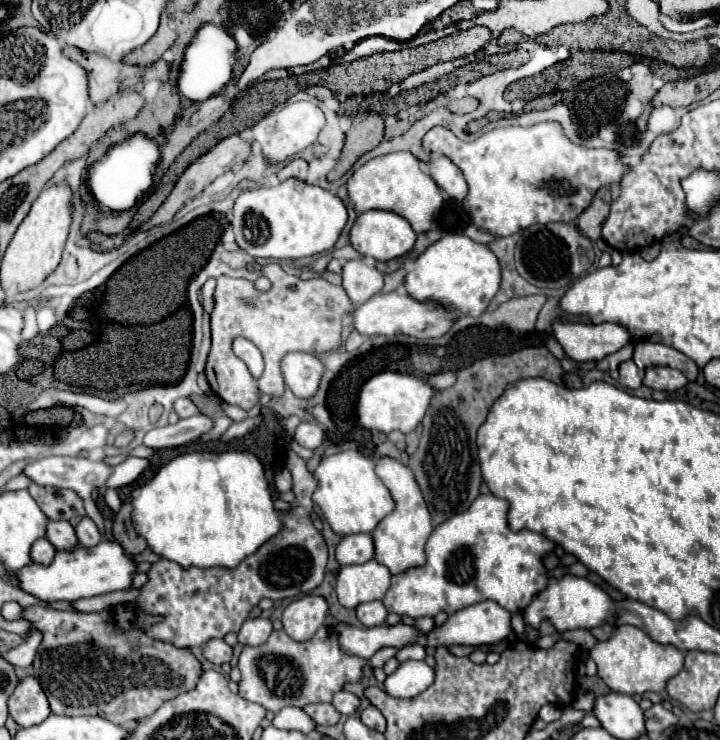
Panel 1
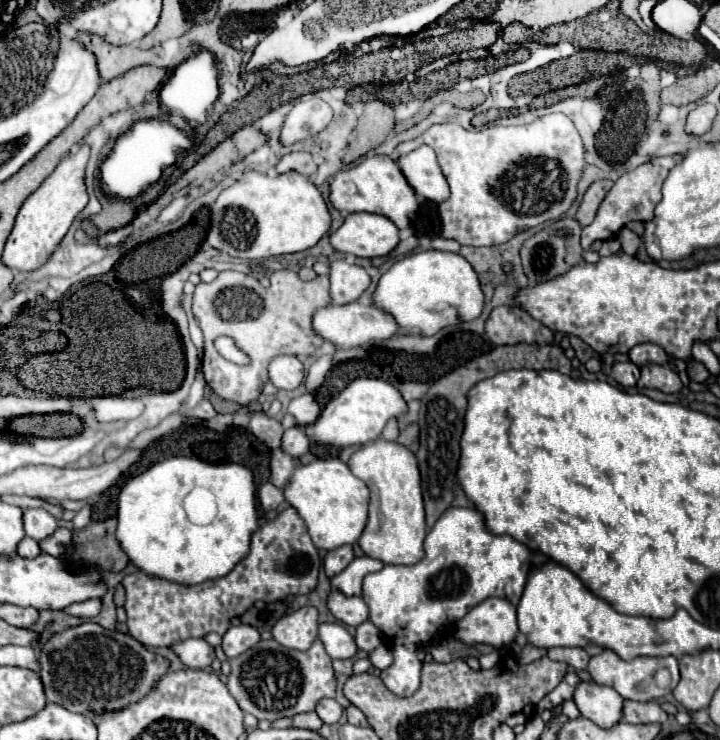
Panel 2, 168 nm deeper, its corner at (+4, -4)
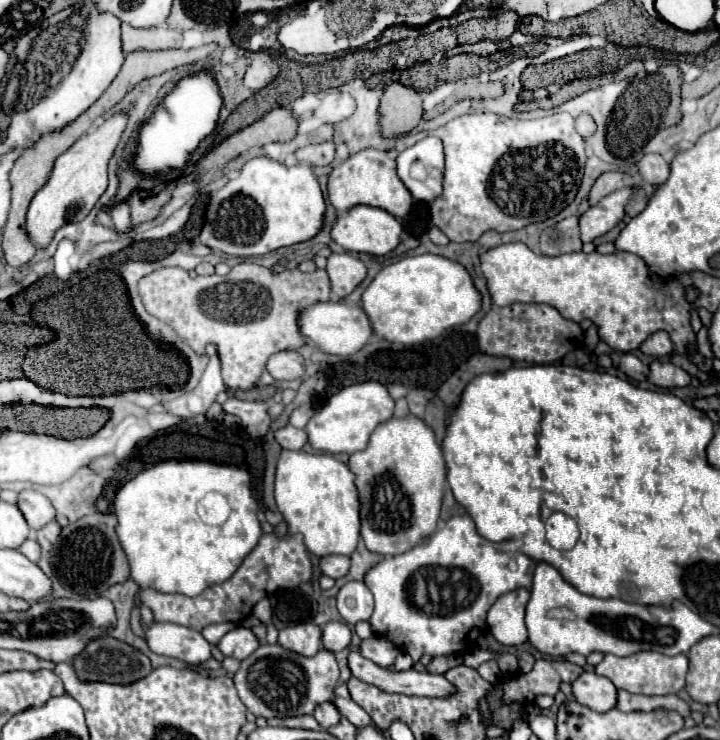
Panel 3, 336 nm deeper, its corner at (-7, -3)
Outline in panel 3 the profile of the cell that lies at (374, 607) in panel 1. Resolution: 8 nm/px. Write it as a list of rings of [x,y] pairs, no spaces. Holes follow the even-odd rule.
[[[347,582],[337,594],[337,610],[347,624],[369,620],[373,612],[373,596],[363,582]]]

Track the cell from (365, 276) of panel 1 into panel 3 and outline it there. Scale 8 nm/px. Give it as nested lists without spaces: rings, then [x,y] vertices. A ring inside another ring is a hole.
[[[331,254],[327,258],[325,270],[329,274],[331,294],[337,298],[351,294],[357,288],[357,284],[367,276],[365,264],[351,254]]]

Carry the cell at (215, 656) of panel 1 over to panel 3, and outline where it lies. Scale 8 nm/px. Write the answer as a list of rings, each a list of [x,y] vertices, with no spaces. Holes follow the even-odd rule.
[[[153,622],[143,630],[143,638],[151,652],[179,658],[187,664],[201,664],[211,658],[209,642],[197,630],[179,624]]]

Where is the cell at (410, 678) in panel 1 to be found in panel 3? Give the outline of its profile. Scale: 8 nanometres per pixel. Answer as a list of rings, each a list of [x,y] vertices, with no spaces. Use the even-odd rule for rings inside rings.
[[[467,514],[453,516],[441,530],[427,536],[409,552],[383,558],[365,572],[363,582],[375,596],[375,610],[367,622],[375,634],[391,640],[399,650],[409,652],[415,662],[419,662],[423,654],[443,656],[453,652],[469,652],[475,640],[487,628],[487,610],[501,594],[511,592],[517,586],[531,588],[535,566],[537,562],[527,558],[517,542],[489,542],[477,534],[475,522]]]

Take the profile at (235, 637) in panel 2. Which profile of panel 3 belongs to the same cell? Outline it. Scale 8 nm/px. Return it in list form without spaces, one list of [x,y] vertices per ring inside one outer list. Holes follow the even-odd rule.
[[[233,628],[217,642],[217,648],[221,650],[223,656],[233,656],[237,660],[245,660],[259,648],[259,644],[261,642],[253,636],[253,632],[249,628]]]

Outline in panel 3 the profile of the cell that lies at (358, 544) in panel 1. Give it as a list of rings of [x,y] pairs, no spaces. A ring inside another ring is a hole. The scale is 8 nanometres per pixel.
[[[325,556],[319,560],[321,574],[327,574],[329,578],[343,578],[349,570],[349,558],[347,556]]]

